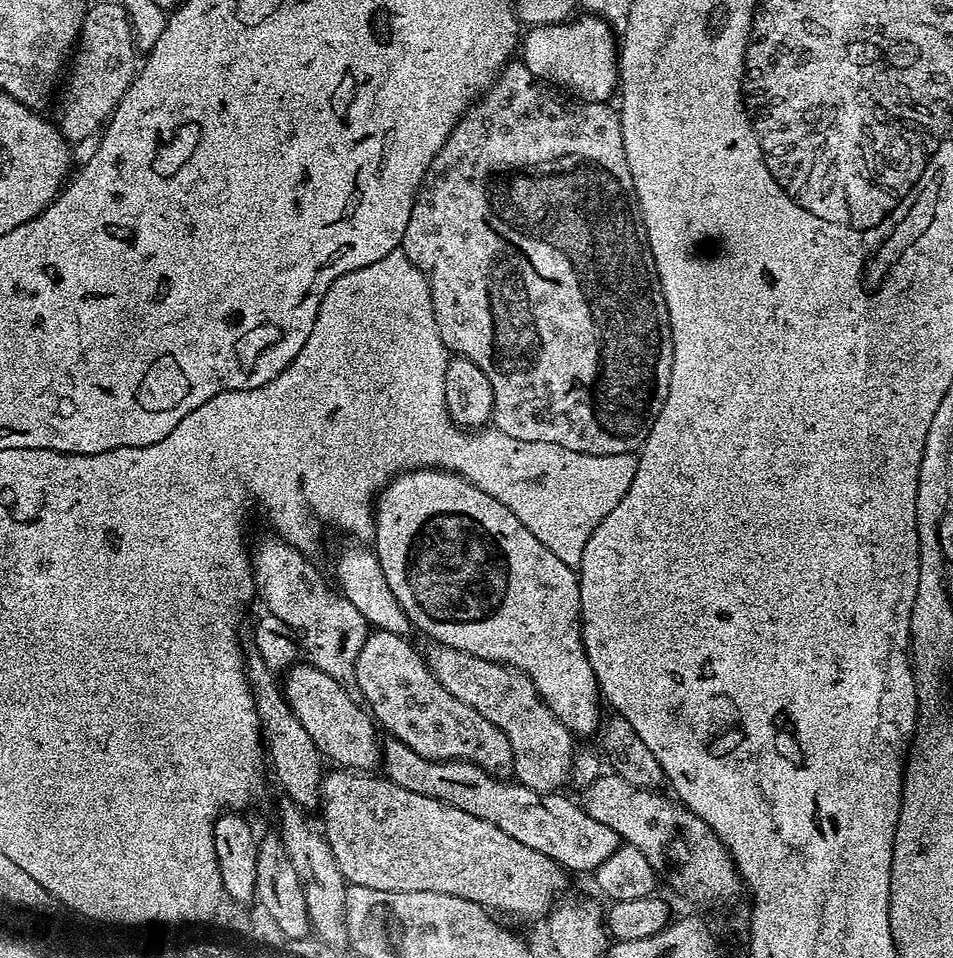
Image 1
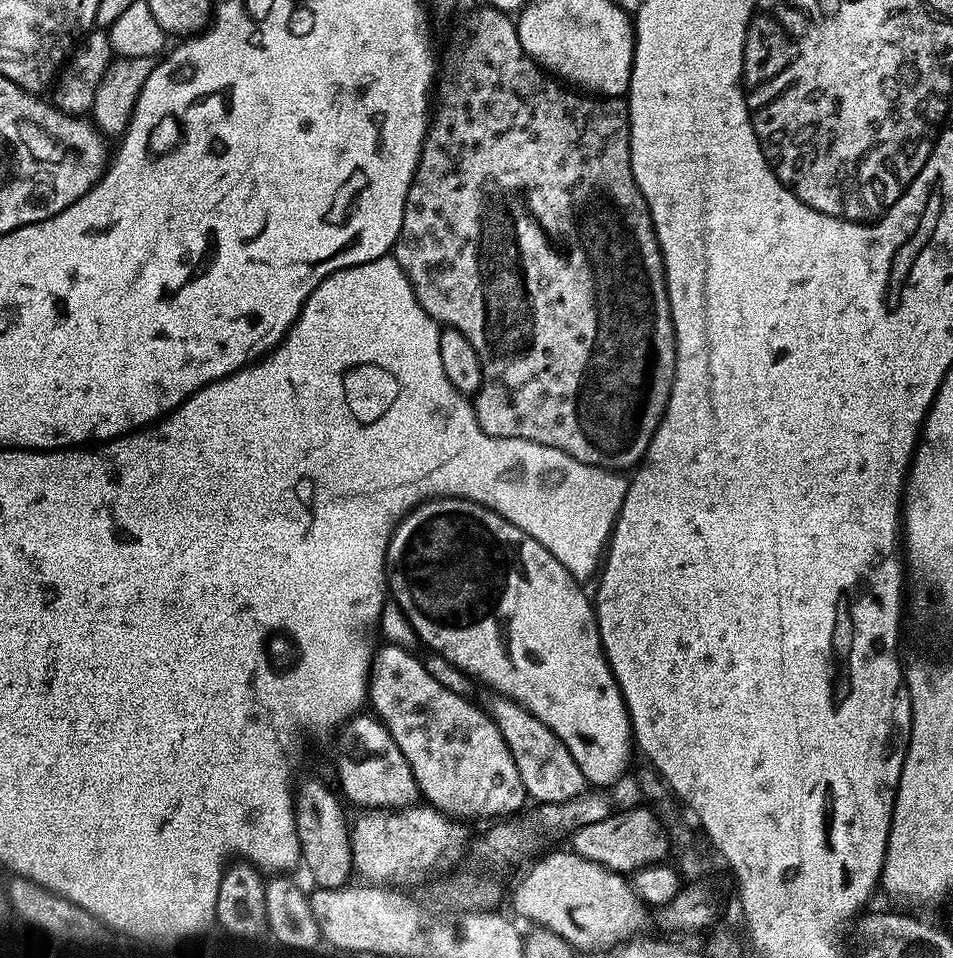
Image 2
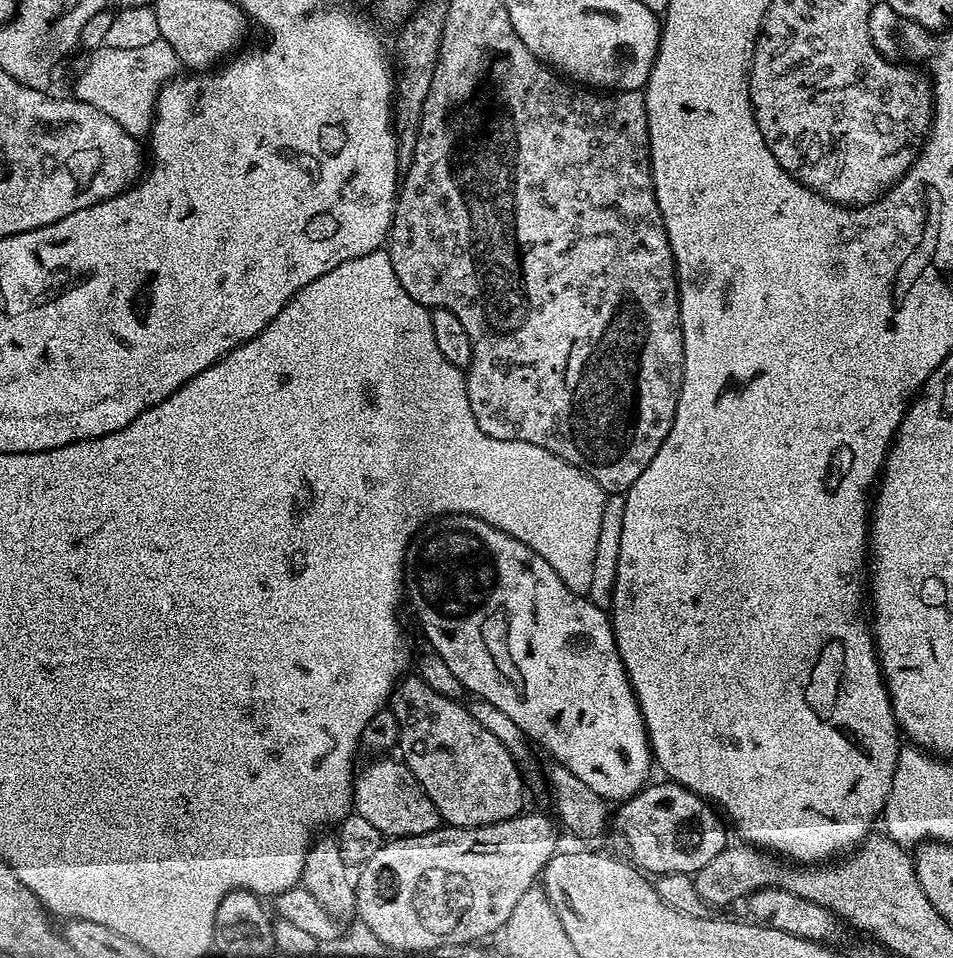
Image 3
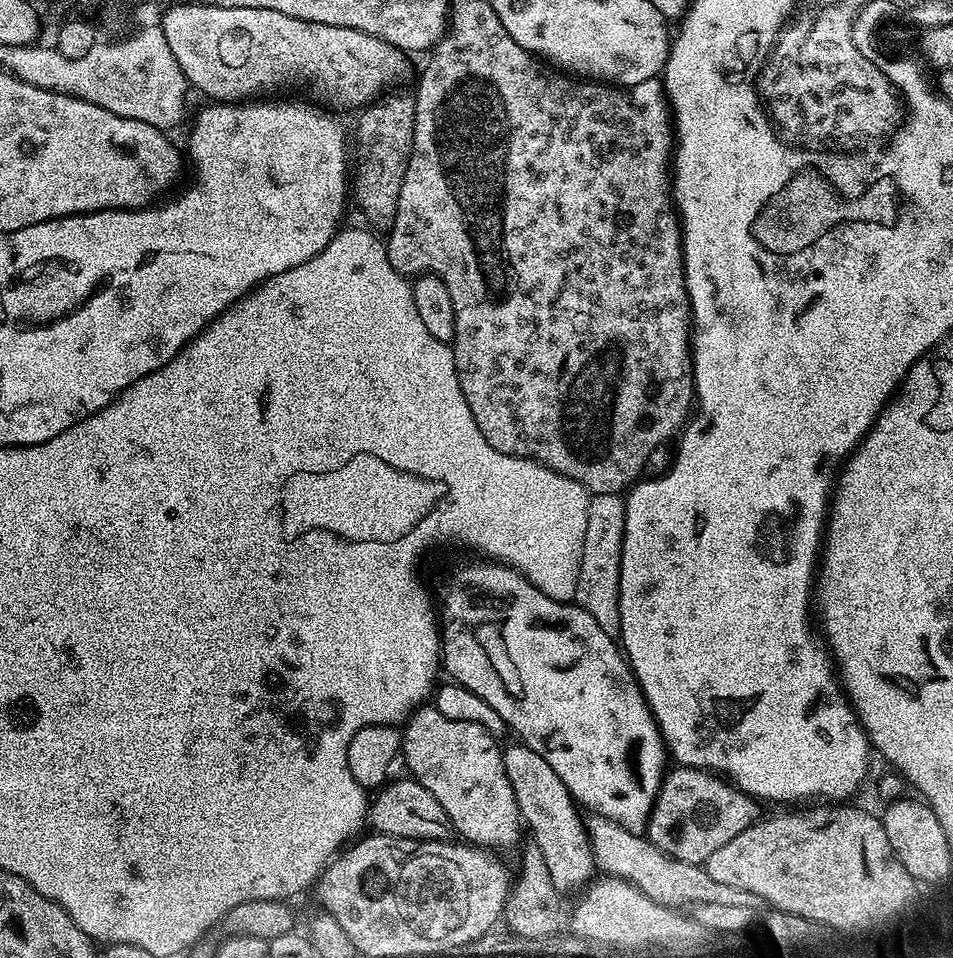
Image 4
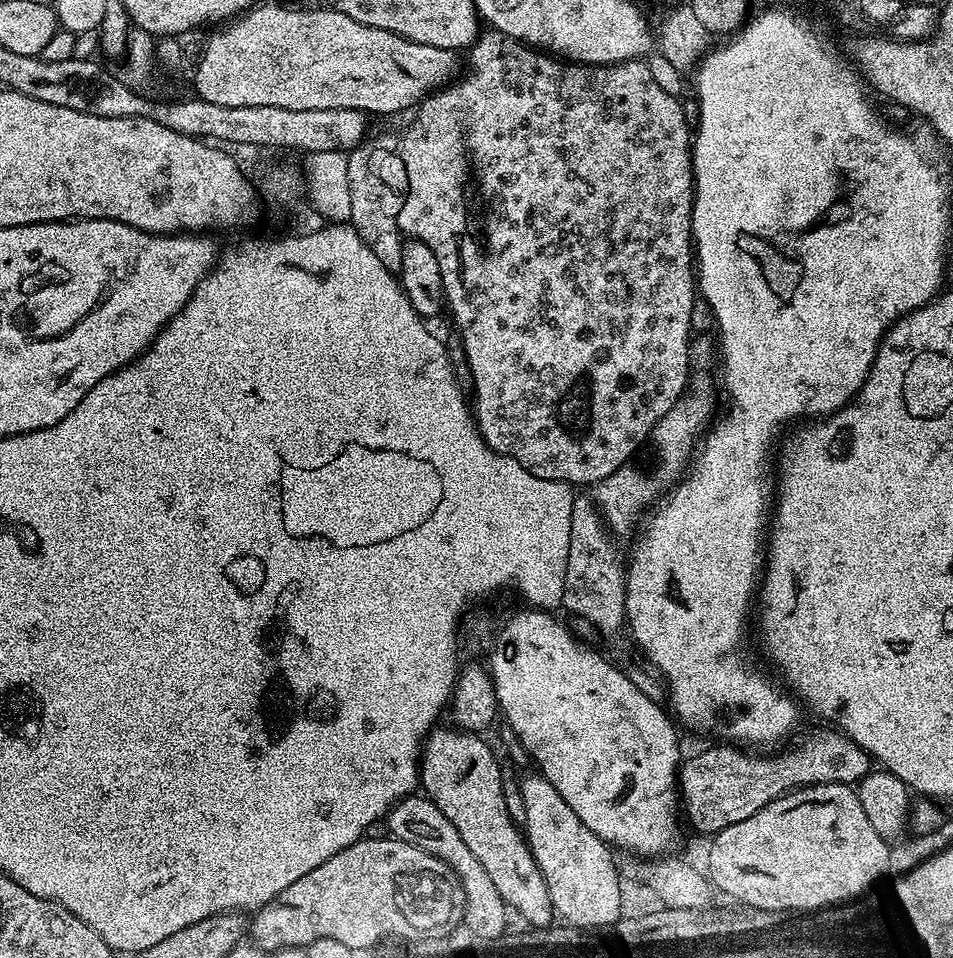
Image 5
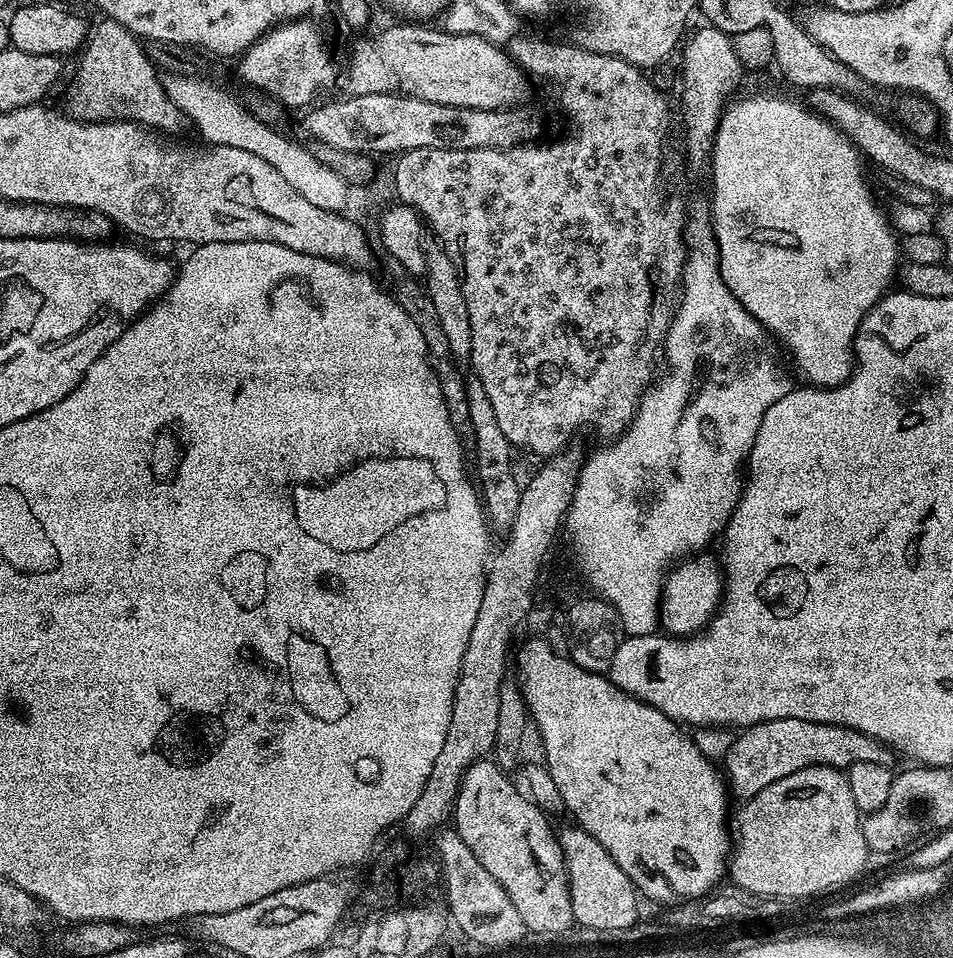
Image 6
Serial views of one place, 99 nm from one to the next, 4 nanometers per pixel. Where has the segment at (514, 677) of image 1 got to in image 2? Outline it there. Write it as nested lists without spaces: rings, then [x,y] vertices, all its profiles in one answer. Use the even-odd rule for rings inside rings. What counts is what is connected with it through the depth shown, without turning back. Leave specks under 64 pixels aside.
[[[499,694],[489,695],[486,711],[488,717],[496,723],[502,738],[506,738],[506,746],[514,754],[514,766],[518,766],[518,774],[522,774],[522,786],[529,797],[536,799],[537,805],[561,804],[572,800],[586,791],[586,781],[582,770],[578,770],[578,762],[566,750],[566,742],[530,714],[517,700]]]

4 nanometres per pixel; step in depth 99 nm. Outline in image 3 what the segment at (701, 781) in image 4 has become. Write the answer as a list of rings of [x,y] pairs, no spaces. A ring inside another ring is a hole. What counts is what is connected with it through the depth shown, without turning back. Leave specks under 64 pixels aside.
[[[671,782],[663,783],[649,783],[639,792],[635,792],[629,800],[623,801],[617,807],[620,808],[617,812],[615,809],[614,828],[620,831],[620,836],[624,839],[625,846],[628,847],[627,859],[641,872],[656,876],[665,876],[667,872],[694,874],[698,870],[702,870],[702,866],[706,866],[706,862],[718,858],[718,854],[724,848],[729,847],[730,839],[728,840],[728,832],[724,829],[725,817],[708,801],[691,792],[689,788]]]

